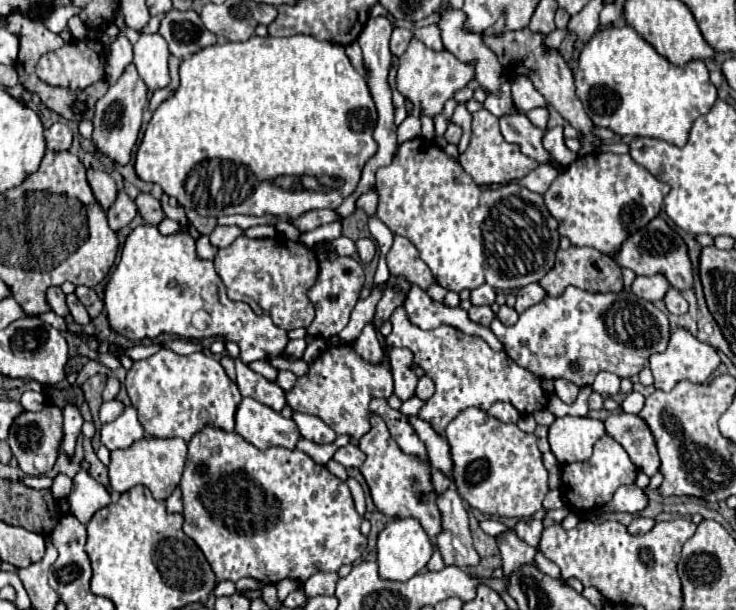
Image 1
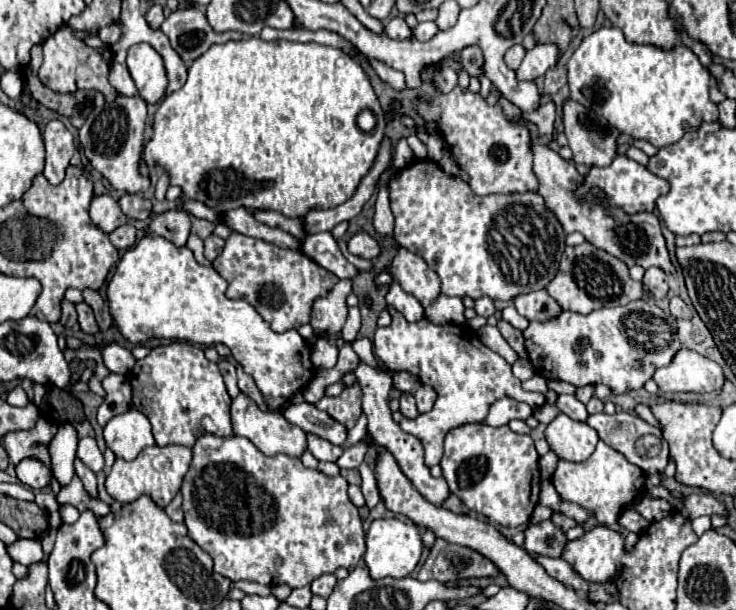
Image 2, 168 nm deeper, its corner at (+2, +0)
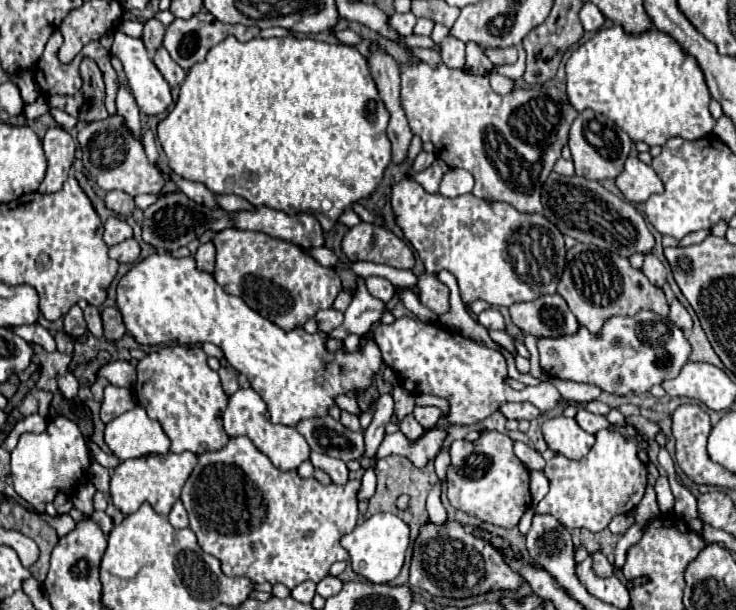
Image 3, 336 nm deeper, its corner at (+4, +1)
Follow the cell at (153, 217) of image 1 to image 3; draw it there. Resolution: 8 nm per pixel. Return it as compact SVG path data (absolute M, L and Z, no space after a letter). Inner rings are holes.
M113 190L105 196L105 204L107 208L111 208L117 216L131 216L133 210L135 210L135 202L133 202L133 196L125 194L125 192L119 192L119 190Z

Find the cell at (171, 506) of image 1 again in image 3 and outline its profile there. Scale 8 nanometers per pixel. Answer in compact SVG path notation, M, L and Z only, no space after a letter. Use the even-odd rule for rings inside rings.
M177 500L177 502L173 504L173 508L171 508L171 512L169 512L167 518L169 518L169 522L171 522L173 528L187 528L187 526L189 526L189 522L187 522L187 512L185 512L181 500Z

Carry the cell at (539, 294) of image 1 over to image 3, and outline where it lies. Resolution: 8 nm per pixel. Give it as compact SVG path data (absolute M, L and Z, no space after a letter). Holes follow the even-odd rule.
M543 294L531 302L517 302L509 306L509 314L523 332L535 338L563 336L579 328L577 318L559 294Z

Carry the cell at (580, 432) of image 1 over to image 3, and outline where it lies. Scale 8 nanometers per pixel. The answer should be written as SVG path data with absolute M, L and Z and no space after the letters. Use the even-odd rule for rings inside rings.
M565 416L545 420L543 436L545 436L547 446L553 452L557 452L569 460L583 458L595 444L593 434L583 432L583 428L579 428L575 418L565 418Z

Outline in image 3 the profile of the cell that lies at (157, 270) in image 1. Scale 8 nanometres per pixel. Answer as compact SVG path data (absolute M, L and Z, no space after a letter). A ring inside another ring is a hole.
M155 252L139 262L135 262L129 272L117 284L117 308L123 316L127 334L135 338L135 342L143 346L159 346L159 344L205 344L213 342L225 354L225 360L237 370L243 372L251 388L263 398L271 420L275 424L295 426L301 418L325 416L327 408L333 406L333 398L337 394L355 394L357 390L365 390L371 384L373 374L381 368L381 354L373 340L367 342L363 352L345 354L345 350L329 352L325 348L325 332L307 334L303 328L295 328L291 332L283 332L267 318L251 310L243 298L227 294L213 278L213 274L203 272L195 266L195 258L173 258L169 252Z

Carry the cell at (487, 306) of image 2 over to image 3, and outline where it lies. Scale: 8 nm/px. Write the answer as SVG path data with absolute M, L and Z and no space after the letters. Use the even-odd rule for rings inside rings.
M487 308L487 310L483 310L483 312L477 316L477 320L479 320L485 328L491 328L491 330L503 330L503 328L505 328L503 316L501 316L501 312L499 312L497 308Z

